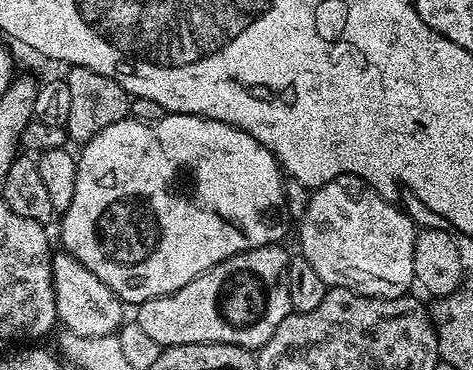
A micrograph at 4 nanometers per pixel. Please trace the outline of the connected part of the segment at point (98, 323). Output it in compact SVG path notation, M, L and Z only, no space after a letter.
M67 252L52 255L52 287L56 297L56 316L59 325L67 333L77 334L83 338L101 338L107 334L115 335L126 321L125 303L121 302L115 292L106 288L90 268L78 264L74 256Z

